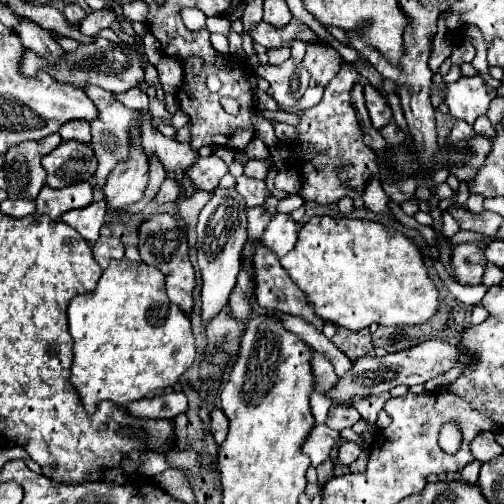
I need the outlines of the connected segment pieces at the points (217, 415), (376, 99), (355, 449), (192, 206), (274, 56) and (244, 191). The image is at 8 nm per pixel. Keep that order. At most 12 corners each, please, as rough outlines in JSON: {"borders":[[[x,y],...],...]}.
{"borders":[[[221,408],[211,412],[211,434],[215,444],[225,440],[229,428]],[[365,84],[365,104],[375,128],[393,120],[385,96]],[[341,442],[339,462],[351,464],[361,454],[355,442]],[[199,190],[175,200],[177,214],[185,220],[189,246],[197,242],[199,210],[211,194]],[[289,46],[267,50],[269,64],[281,64],[291,56]],[[237,180],[247,208],[261,206],[271,194],[263,180]]]}

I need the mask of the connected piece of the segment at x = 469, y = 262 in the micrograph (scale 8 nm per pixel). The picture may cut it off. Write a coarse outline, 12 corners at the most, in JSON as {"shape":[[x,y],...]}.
{"shape":[[459,244],[451,252],[455,280],[463,286],[481,282],[483,244]]}

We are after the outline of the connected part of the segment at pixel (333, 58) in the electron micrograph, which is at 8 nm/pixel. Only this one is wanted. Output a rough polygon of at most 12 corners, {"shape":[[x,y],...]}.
{"shape":[[307,44],[303,66],[327,86],[341,56],[331,44]]}

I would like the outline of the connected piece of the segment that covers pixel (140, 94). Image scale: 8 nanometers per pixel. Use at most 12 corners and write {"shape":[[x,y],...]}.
{"shape":[[139,88],[117,94],[117,100],[127,108],[147,110],[147,94]]}

